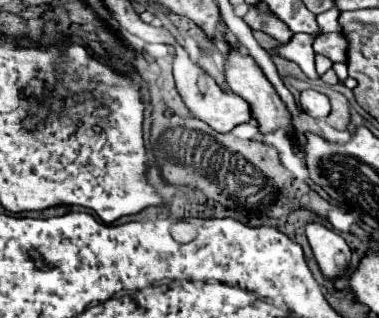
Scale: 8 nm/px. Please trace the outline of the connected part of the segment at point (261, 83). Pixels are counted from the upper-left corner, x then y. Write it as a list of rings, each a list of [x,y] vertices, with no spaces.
[[[231,48],[231,54],[227,58],[227,74],[225,76],[227,76],[229,90],[239,94],[245,102],[249,102],[251,118],[257,122],[257,130],[261,134],[269,134],[269,132],[275,132],[275,130],[285,130],[285,134],[295,142],[295,128],[291,124],[291,114],[289,114],[287,106],[281,102],[281,98],[277,96],[271,82],[261,72],[261,68],[255,64],[253,58],[243,56],[237,48]]]

